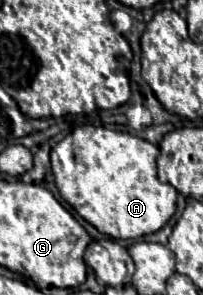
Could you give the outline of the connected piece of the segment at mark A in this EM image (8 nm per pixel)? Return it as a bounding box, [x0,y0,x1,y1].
[51,127,177,239]

